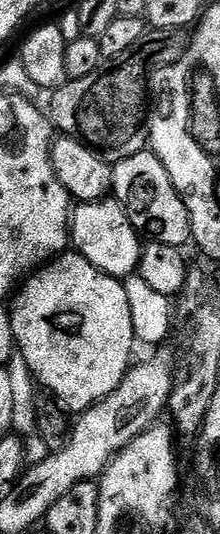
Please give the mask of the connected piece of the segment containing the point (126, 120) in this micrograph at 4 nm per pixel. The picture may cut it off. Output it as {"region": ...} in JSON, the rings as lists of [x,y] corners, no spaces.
{"region":[[[148,29],[121,56],[103,61],[97,72],[64,82],[50,95],[52,127],[98,152],[111,164],[137,156],[149,146],[149,75],[172,66],[187,51],[188,41],[187,30]]]}

